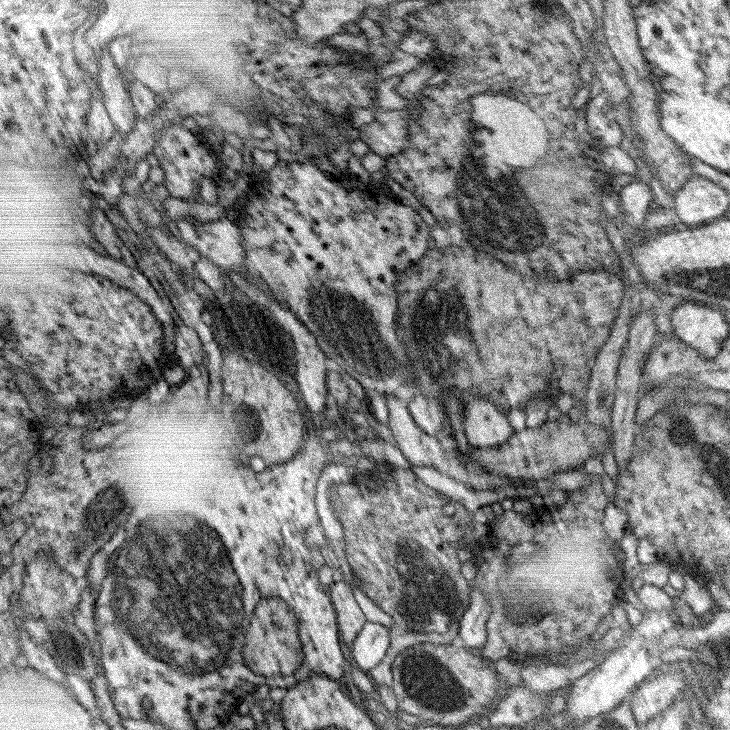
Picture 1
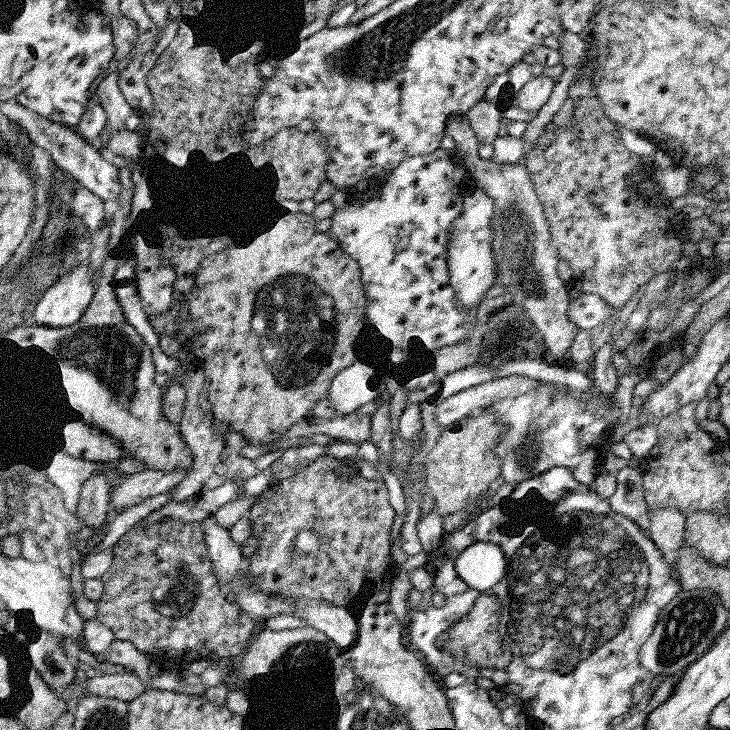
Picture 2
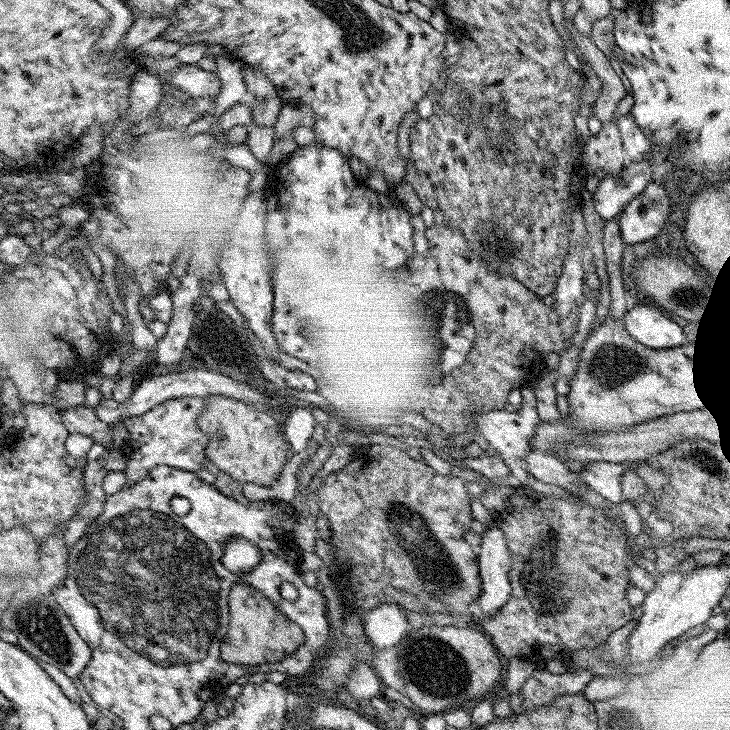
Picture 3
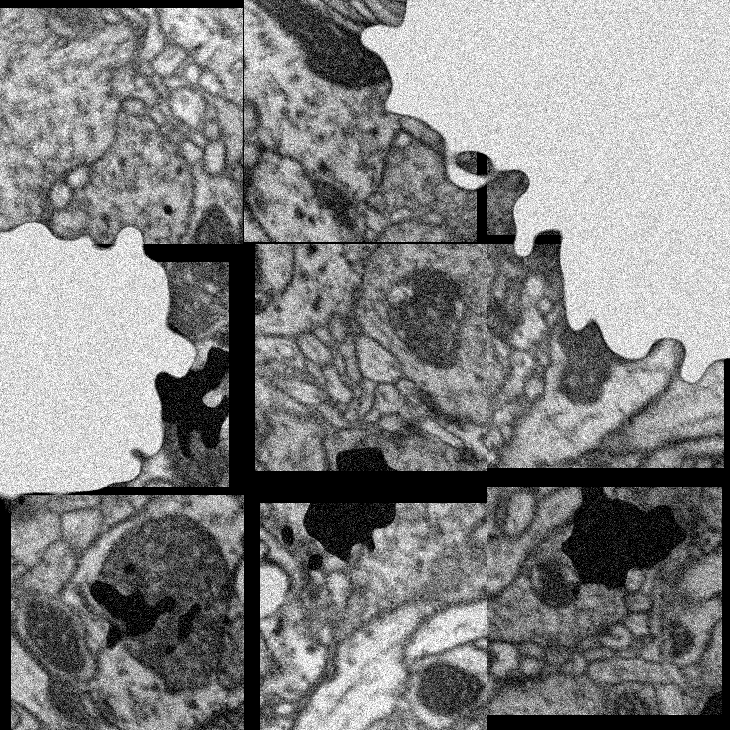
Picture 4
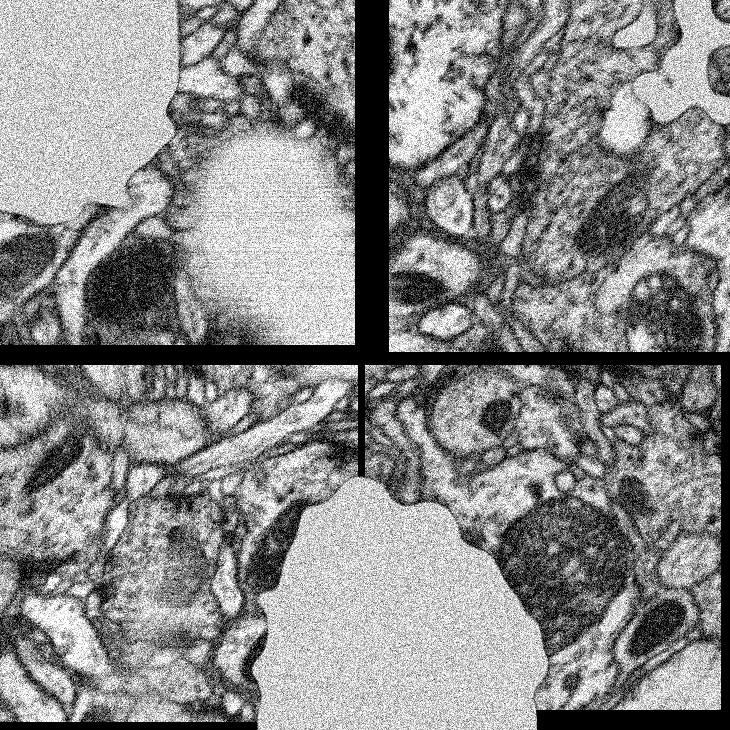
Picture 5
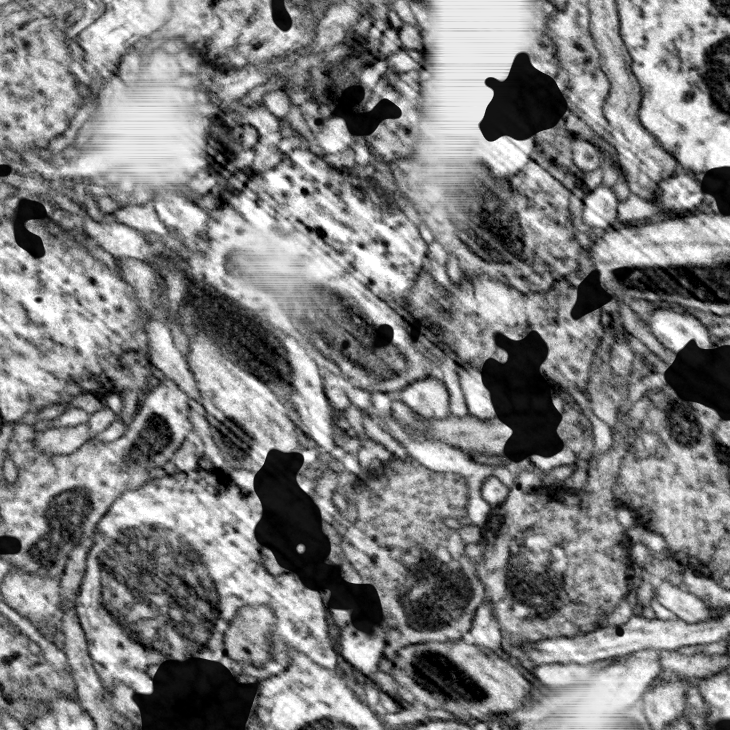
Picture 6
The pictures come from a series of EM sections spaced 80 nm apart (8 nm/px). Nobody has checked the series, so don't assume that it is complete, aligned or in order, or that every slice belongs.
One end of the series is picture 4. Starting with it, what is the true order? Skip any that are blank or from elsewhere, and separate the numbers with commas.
4, 2, 3, 5, 1, 6

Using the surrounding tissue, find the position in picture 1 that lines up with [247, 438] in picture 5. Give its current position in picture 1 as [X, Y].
[469, 470]

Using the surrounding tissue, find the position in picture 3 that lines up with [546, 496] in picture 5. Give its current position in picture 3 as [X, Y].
[165, 513]

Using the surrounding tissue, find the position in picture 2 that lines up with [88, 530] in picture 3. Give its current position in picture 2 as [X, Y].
[632, 529]

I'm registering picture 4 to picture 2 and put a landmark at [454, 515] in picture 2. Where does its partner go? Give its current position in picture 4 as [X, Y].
[297, 527]

